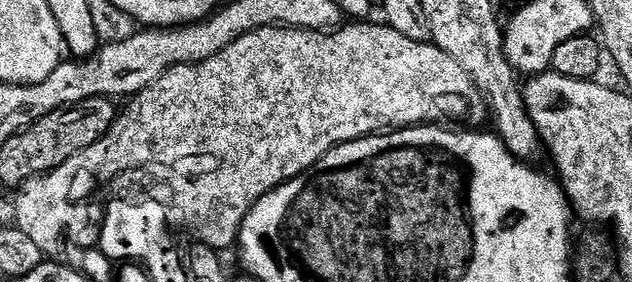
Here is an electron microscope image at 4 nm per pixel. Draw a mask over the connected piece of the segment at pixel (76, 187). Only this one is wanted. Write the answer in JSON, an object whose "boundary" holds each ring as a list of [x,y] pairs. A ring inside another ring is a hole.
{"boundary":[[[352,21],[347,25],[341,25],[335,31],[303,31],[302,29],[294,29],[293,27],[263,27],[257,31],[246,33],[246,37],[238,37],[238,41],[234,41],[234,45],[230,45],[226,49],[222,49],[222,53],[218,53],[214,57],[210,57],[201,63],[187,63],[186,65],[178,65],[174,69],[165,71],[164,76],[158,82],[152,83],[140,92],[138,95],[131,96],[128,108],[123,108],[122,114],[112,124],[110,130],[98,141],[94,141],[94,145],[90,145],[86,149],[82,149],[74,157],[70,157],[62,165],[58,165],[54,174],[49,173],[43,177],[37,177],[31,180],[32,187],[32,215],[36,218],[36,224],[24,227],[26,237],[33,239],[38,249],[44,252],[51,252],[51,247],[56,247],[63,240],[67,240],[80,249],[92,249],[97,246],[98,239],[92,231],[90,231],[90,241],[88,241],[88,231],[86,233],[72,233],[72,219],[76,217],[76,207],[72,203],[76,203],[78,197],[82,197],[86,192],[86,183],[88,183],[88,173],[84,171],[84,167],[88,165],[88,161],[96,167],[96,169],[104,169],[114,173],[119,169],[134,169],[137,173],[142,173],[152,183],[158,187],[158,193],[164,199],[170,213],[174,225],[178,229],[182,229],[188,235],[193,235],[197,244],[209,247],[217,253],[224,253],[227,247],[235,248],[240,237],[240,226],[246,217],[246,213],[250,213],[250,209],[254,209],[254,205],[262,197],[266,197],[266,193],[270,193],[276,187],[280,187],[283,183],[288,183],[292,179],[297,179],[299,175],[310,170],[319,159],[326,153],[330,153],[340,143],[349,143],[355,139],[362,139],[365,135],[375,135],[377,133],[387,132],[389,129],[403,129],[405,127],[414,127],[417,125],[456,125],[459,119],[469,119],[469,124],[480,125],[486,119],[486,100],[476,87],[476,82],[471,79],[462,69],[462,65],[458,65],[458,61],[454,61],[454,57],[450,57],[450,53],[446,53],[441,47],[429,41],[427,43],[419,43],[418,41],[410,41],[410,37],[402,37],[402,33],[398,33],[393,27],[385,25],[383,22],[372,23],[373,21]],[[116,151],[128,151],[128,155],[121,157],[116,163]]]}

